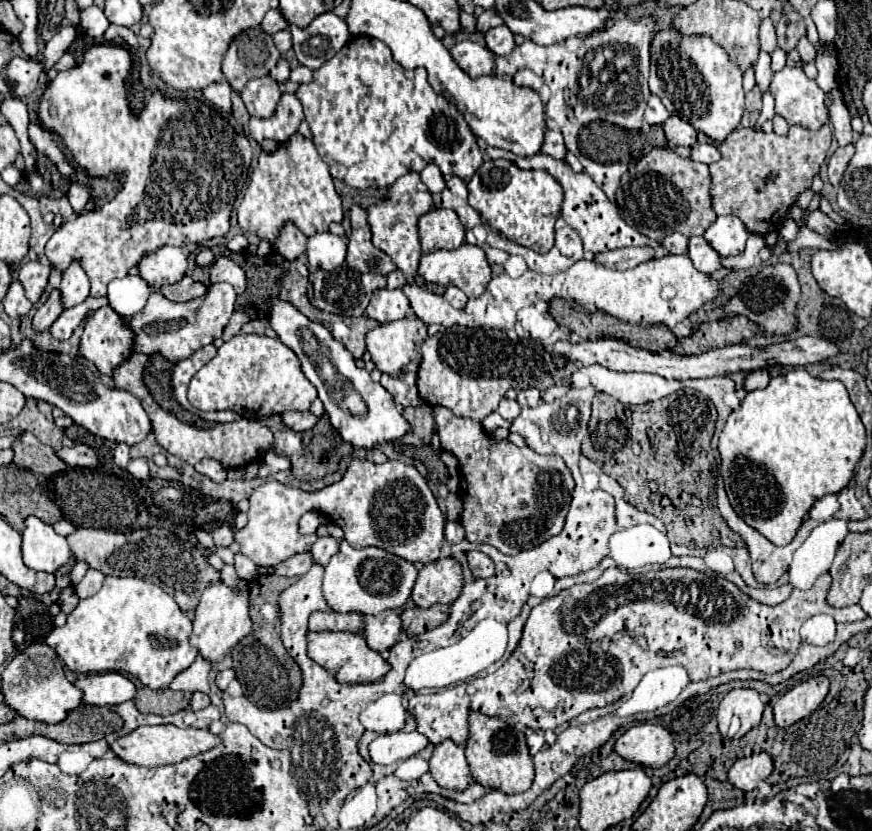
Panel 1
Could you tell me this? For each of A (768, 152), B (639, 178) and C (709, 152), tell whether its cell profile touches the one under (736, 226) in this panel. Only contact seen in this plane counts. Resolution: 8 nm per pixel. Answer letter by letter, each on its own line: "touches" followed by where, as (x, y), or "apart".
A: touches (738, 218)
B: touches (708, 225)
C: apart

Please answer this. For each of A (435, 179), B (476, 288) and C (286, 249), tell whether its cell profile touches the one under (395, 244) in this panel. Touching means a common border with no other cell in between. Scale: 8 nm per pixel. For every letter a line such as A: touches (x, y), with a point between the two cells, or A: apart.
A: touches (424, 184)
B: touches (418, 263)
C: apart

